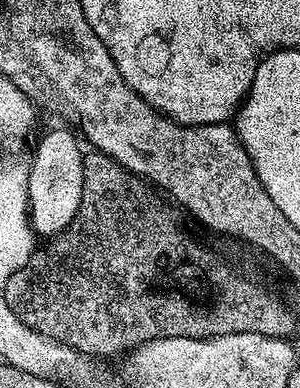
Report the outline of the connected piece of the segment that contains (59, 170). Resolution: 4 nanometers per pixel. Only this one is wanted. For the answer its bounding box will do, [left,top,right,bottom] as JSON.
[28,131,84,237]

